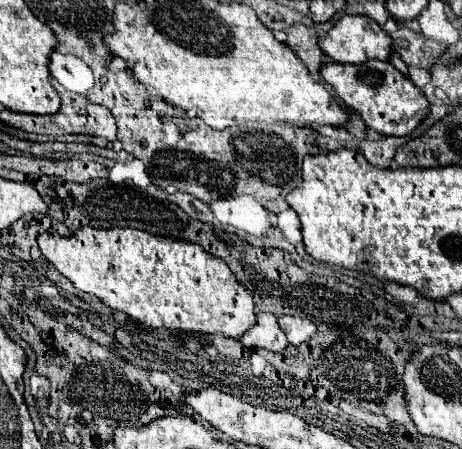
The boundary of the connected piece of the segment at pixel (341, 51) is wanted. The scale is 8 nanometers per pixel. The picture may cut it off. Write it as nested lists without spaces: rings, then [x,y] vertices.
[[[343,16],[319,46],[333,62],[363,64],[365,60],[389,60],[391,36],[367,16]]]

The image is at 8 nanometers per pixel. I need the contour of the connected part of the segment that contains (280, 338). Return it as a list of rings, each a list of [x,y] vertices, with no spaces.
[[[263,312],[263,314],[257,314],[257,324],[251,326],[241,336],[241,344],[247,348],[259,346],[273,352],[281,352],[287,346],[287,338],[283,336],[283,330],[279,328],[277,318],[269,312]]]

